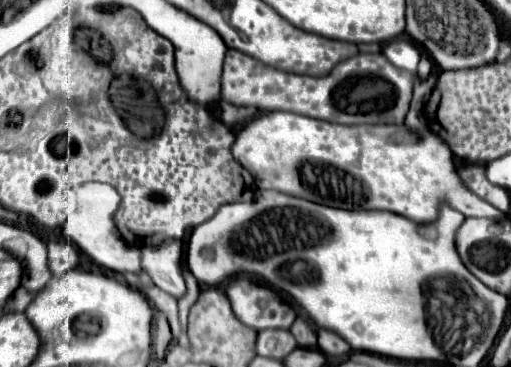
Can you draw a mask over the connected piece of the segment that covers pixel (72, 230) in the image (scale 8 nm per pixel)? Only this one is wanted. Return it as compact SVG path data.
M89 182L77 190L79 210L71 214L63 226L65 236L77 244L91 260L113 272L141 272L141 247L123 242L113 226L113 214L119 206L119 194L109 184Z

